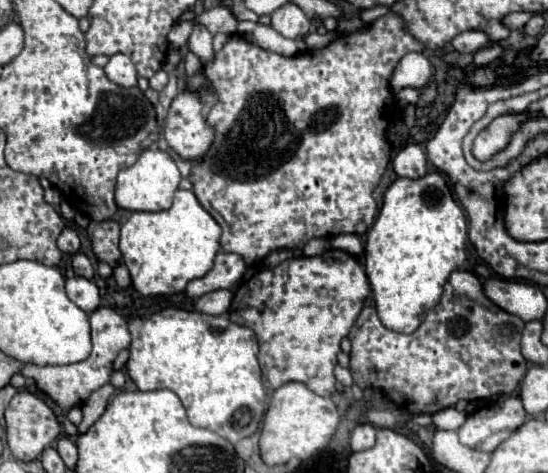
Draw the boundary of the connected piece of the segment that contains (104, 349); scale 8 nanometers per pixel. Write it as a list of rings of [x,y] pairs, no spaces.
[[[97,308],[95,312],[89,314],[89,322],[91,322],[91,336],[93,336],[93,352],[87,360],[67,364],[67,366],[43,366],[43,378],[35,376],[35,370],[37,370],[35,366],[21,364],[21,368],[19,368],[19,372],[23,376],[37,378],[39,390],[49,394],[65,410],[83,404],[91,396],[91,392],[95,392],[97,388],[101,388],[103,384],[109,382],[111,372],[113,372],[113,360],[117,358],[121,348],[127,348],[131,342],[131,334],[127,330],[125,318],[121,314],[117,314],[113,308]]]

